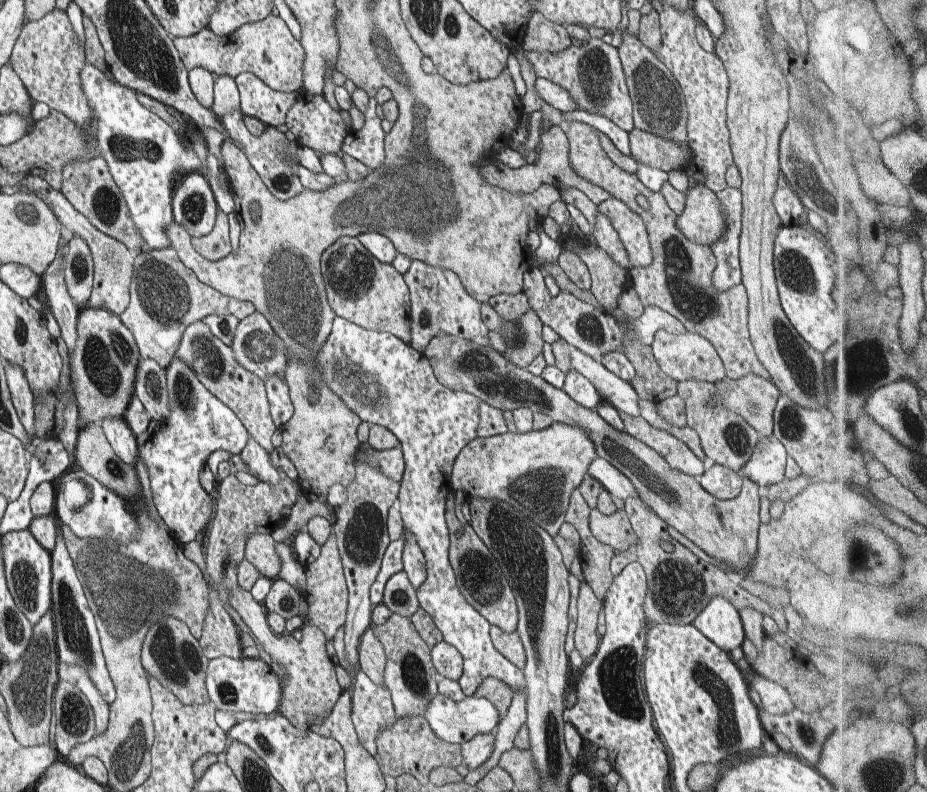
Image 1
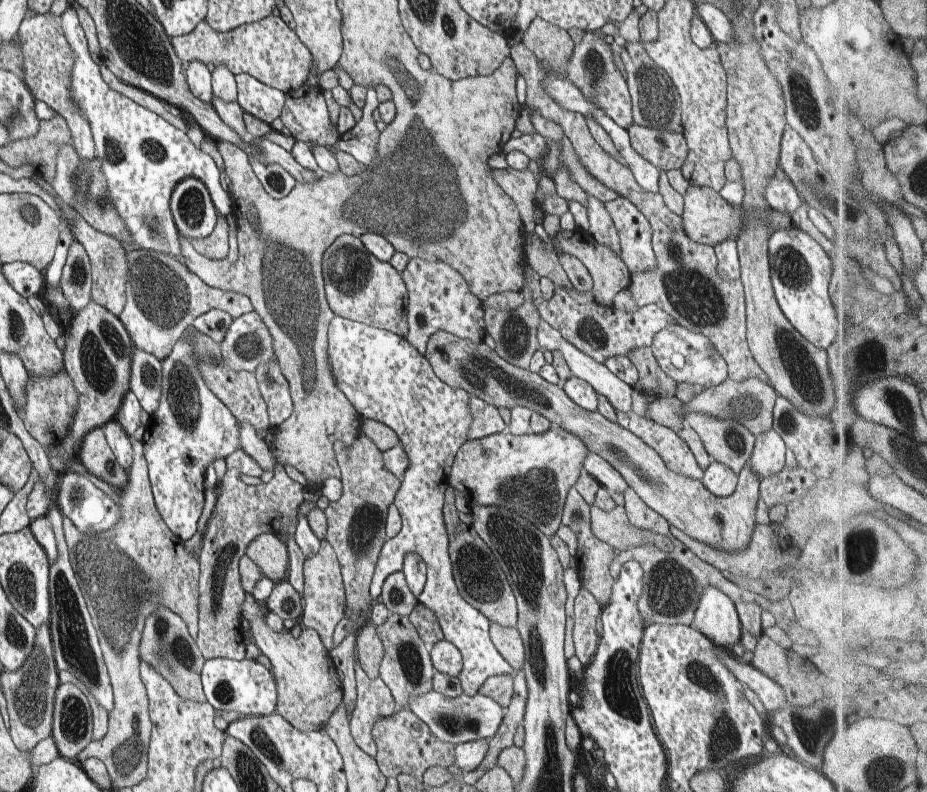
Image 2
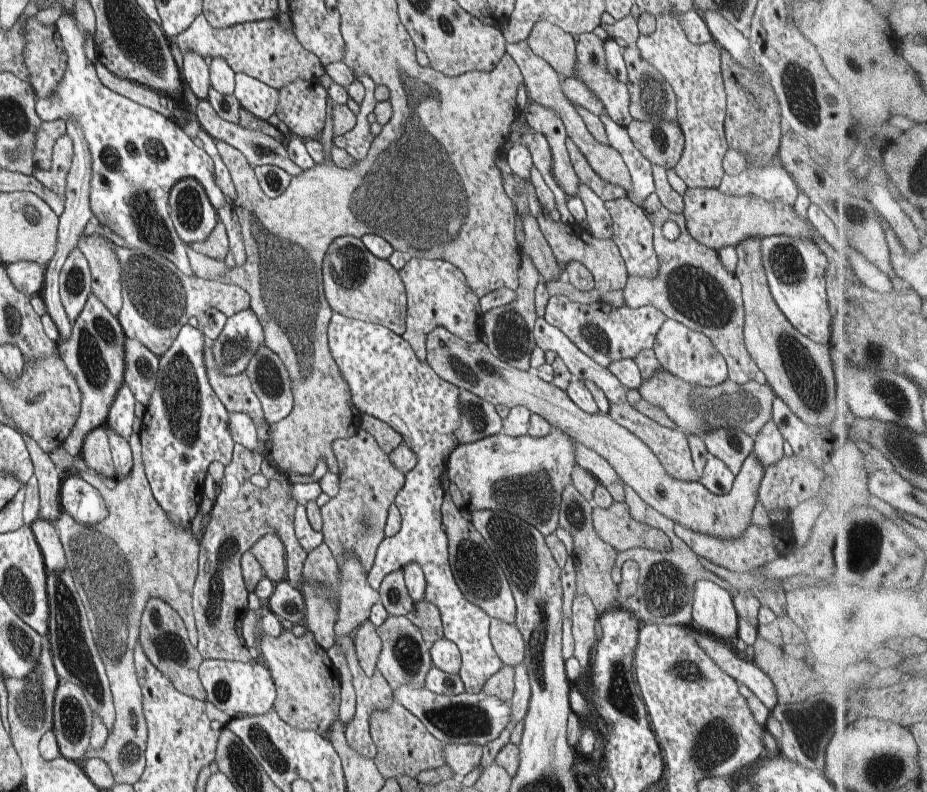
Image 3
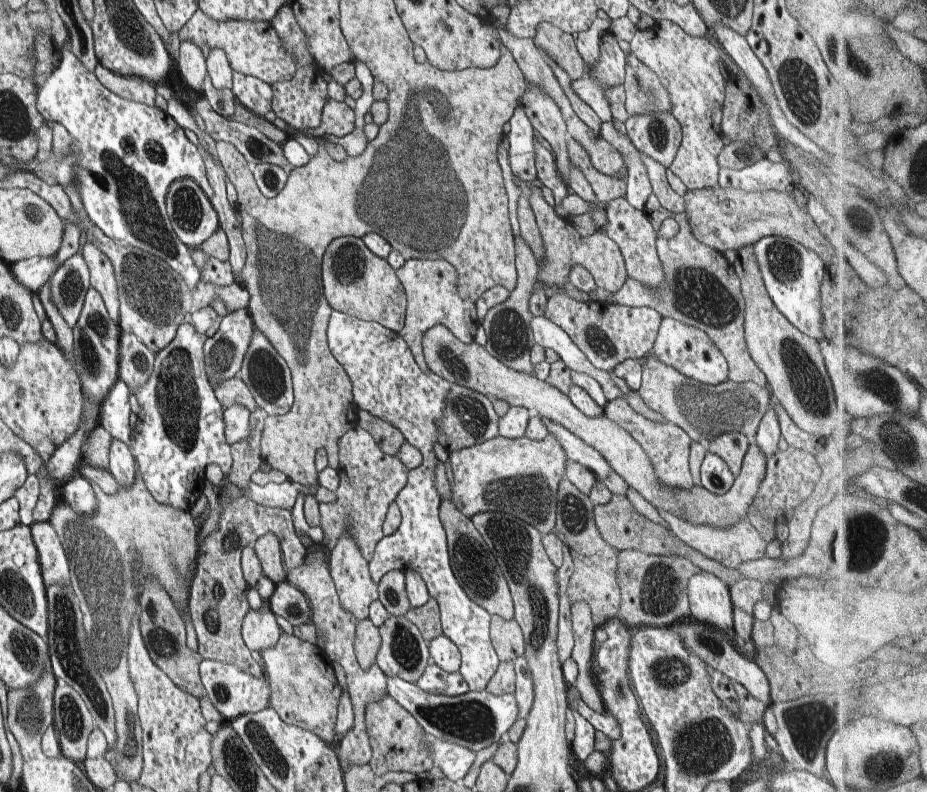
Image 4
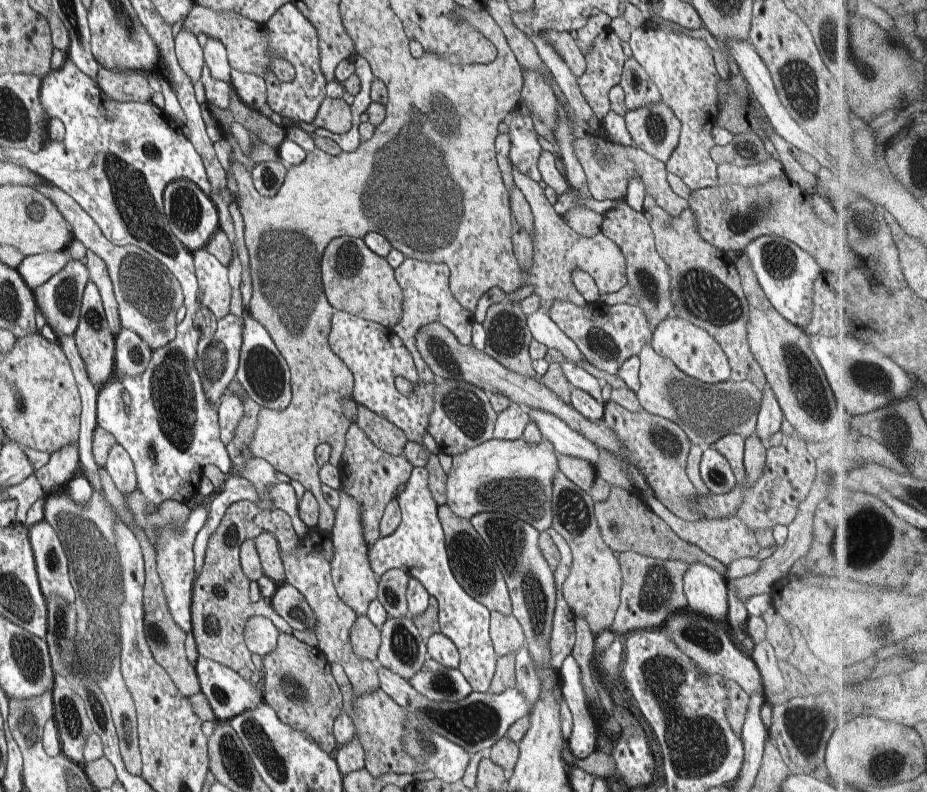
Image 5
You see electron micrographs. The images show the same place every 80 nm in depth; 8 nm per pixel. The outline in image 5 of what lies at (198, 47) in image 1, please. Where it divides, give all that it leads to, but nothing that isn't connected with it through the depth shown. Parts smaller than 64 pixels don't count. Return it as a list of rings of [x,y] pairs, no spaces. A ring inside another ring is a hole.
[[[194,4],[188,16],[184,19],[182,30],[190,31],[194,36],[206,34],[209,38],[220,41],[227,50],[227,59],[232,70],[243,73],[252,73],[264,78],[270,70],[281,83],[291,83],[295,68],[282,57],[273,57],[269,54],[269,36],[267,26],[259,22],[244,18],[228,11],[213,11],[208,7]]]

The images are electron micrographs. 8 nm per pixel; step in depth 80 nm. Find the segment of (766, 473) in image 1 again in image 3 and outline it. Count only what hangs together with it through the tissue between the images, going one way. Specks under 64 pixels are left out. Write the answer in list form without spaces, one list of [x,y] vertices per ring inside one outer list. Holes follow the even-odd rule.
[[[773,420],[768,421],[752,438],[754,439],[753,452],[765,470],[785,457],[782,449],[785,440]]]

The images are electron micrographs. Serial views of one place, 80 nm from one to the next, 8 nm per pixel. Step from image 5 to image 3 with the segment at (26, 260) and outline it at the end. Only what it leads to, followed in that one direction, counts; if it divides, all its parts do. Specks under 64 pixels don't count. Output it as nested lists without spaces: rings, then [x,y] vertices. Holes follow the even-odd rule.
[[[18,261],[5,265],[12,284],[29,297],[40,295],[45,281],[46,266],[32,261]]]

